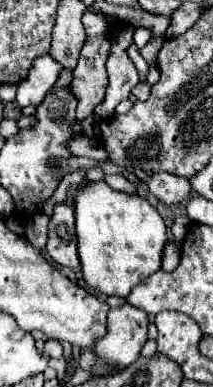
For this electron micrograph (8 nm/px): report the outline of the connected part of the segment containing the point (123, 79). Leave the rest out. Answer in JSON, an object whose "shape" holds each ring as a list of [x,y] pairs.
{"shape":[[[121,25],[121,29],[115,31],[115,41],[111,41],[111,51],[107,57],[107,73],[109,73],[107,95],[103,103],[97,105],[95,109],[95,115],[101,119],[111,117],[115,113],[115,105],[128,99],[133,87],[139,83],[137,69],[127,55],[127,49],[131,45],[133,45],[133,27]]]}

